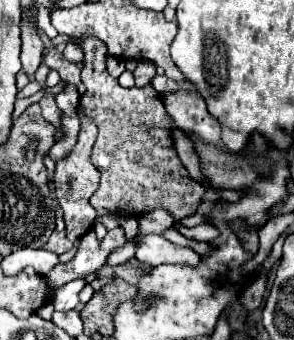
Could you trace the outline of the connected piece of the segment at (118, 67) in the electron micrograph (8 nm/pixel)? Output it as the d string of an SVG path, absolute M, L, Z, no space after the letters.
M116 57L106 59L107 71L109 74L118 79L119 76L126 70L125 61Z

